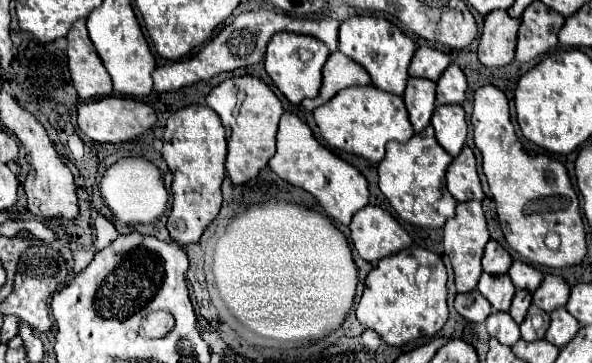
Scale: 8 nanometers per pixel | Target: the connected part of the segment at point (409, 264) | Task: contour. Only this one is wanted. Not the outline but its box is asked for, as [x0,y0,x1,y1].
[355,247,447,347]

